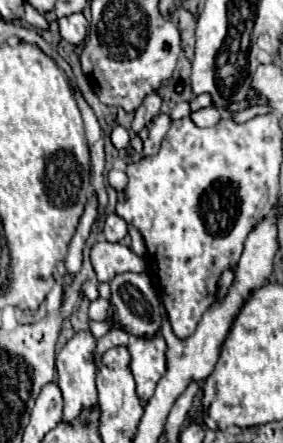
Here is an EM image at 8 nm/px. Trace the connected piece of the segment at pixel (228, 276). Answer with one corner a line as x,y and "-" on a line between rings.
231,270
224,271
219,281
217,300
222,300
222,298
225,297
226,292
232,285
233,281
234,281
234,272

